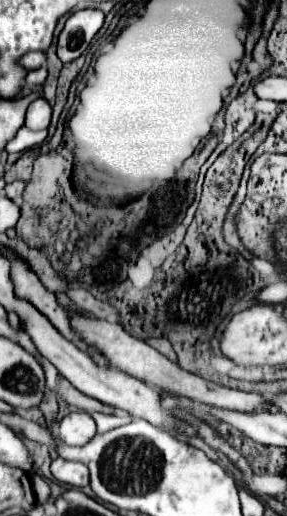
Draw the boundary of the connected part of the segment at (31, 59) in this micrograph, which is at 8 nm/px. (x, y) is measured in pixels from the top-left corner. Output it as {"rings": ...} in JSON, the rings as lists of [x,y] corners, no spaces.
{"rings":[[[25,53],[19,61],[19,65],[25,69],[25,71],[31,71],[31,69],[39,69],[41,65],[45,63],[45,53]]]}

